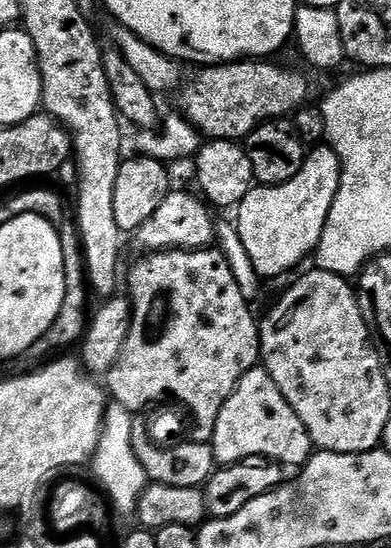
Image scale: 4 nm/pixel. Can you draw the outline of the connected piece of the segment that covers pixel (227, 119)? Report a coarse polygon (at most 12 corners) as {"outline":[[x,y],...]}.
{"outline":[[211,63],[186,86],[204,138],[242,142],[308,104],[303,73]]}

